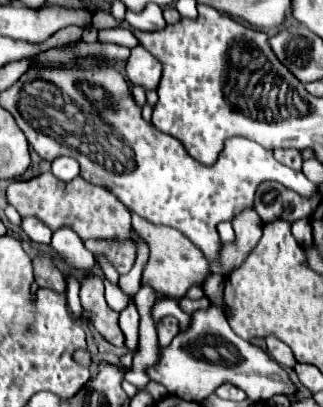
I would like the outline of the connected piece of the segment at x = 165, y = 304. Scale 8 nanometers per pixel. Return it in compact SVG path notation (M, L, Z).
M162 296L162 298L156 300L154 306L152 306L152 320L154 320L155 325L157 325L164 316L176 316L178 322L180 322L180 330L186 330L186 328L188 328L190 316L180 310L176 298L172 298L172 296Z

